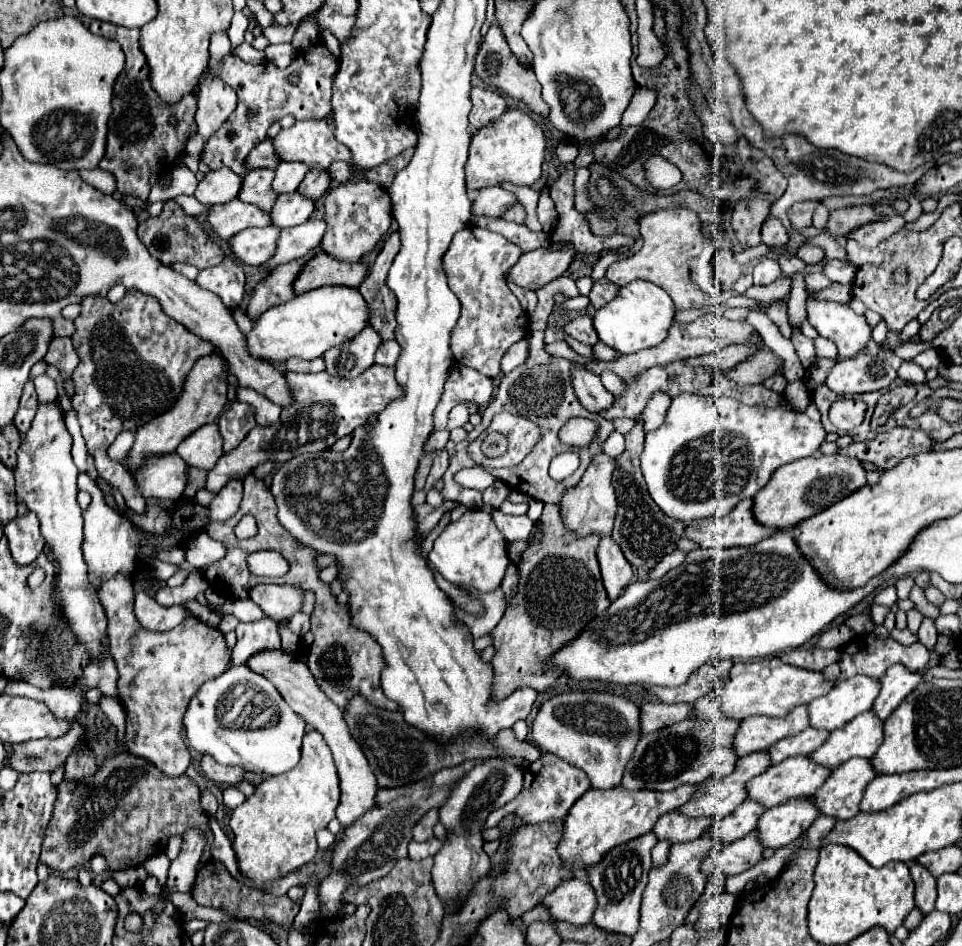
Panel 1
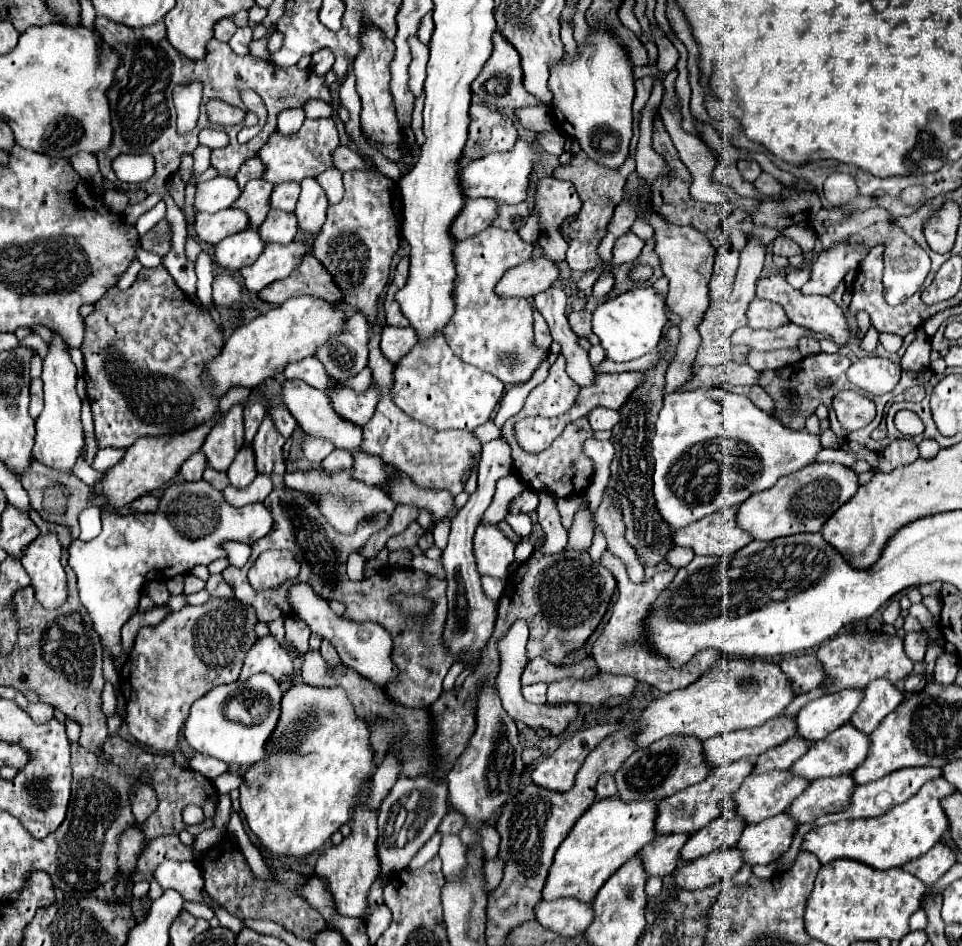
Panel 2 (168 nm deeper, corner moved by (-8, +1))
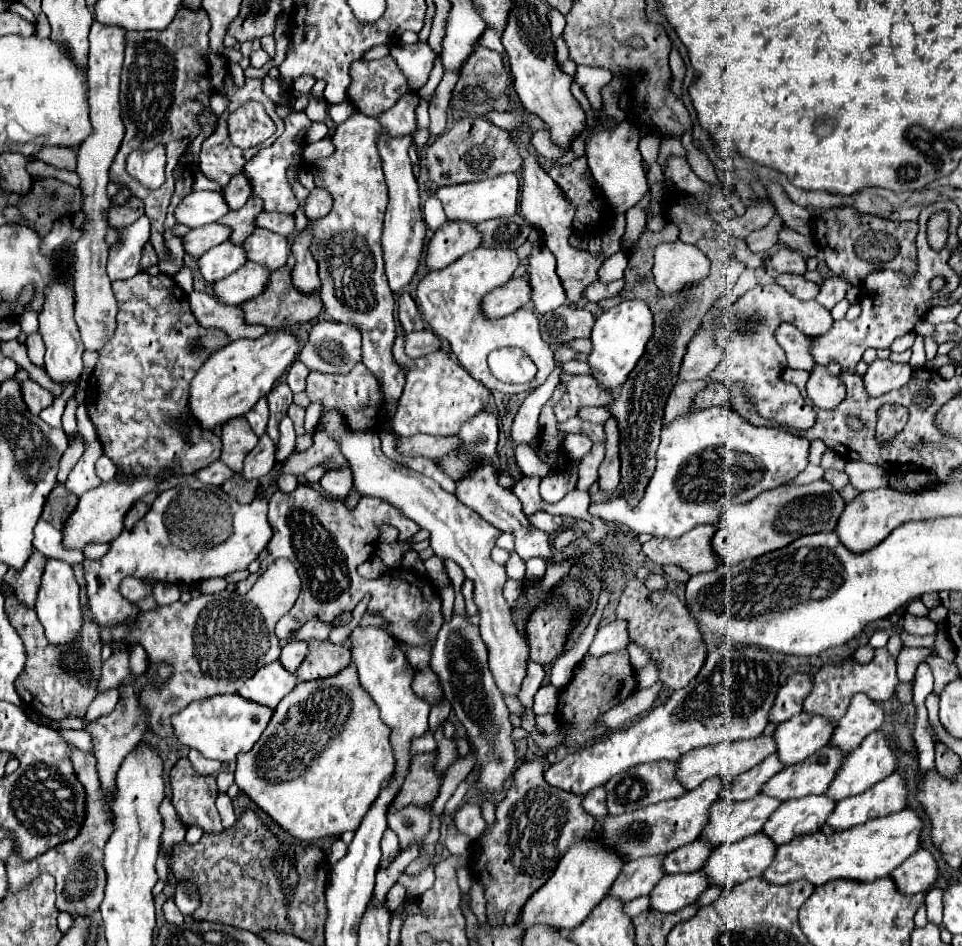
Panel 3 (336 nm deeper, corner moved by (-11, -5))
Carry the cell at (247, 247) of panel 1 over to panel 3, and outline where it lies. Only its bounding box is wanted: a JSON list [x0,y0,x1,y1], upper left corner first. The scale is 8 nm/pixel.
[199,241,247,283]

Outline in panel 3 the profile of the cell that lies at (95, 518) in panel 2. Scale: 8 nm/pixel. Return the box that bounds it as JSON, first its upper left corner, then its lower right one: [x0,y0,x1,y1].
[83,543,107,559]

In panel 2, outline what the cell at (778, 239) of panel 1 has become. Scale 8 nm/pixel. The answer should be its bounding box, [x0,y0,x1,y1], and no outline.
[772,235,800,257]

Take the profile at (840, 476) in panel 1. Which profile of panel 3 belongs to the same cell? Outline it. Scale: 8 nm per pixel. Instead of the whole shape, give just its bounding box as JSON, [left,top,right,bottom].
[713,479,845,565]

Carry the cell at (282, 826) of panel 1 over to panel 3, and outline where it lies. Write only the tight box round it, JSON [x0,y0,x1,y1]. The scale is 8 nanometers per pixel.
[239,665,393,843]

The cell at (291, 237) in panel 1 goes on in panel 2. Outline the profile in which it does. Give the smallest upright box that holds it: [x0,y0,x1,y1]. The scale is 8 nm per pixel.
[240,241,308,293]

